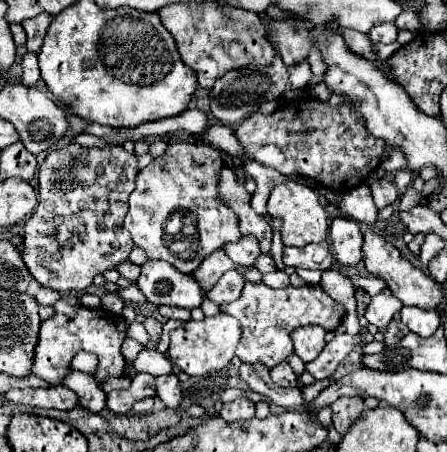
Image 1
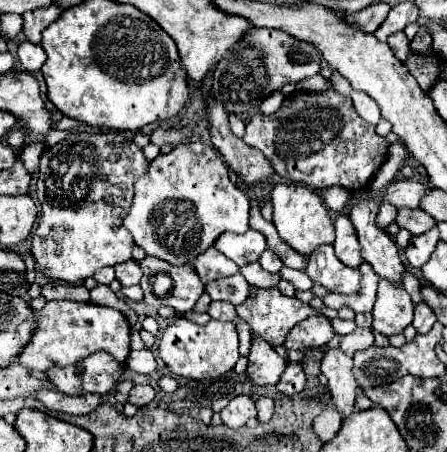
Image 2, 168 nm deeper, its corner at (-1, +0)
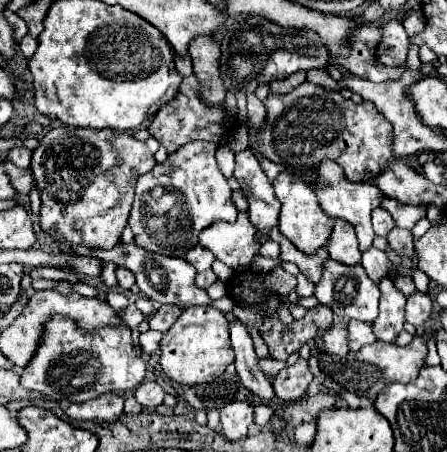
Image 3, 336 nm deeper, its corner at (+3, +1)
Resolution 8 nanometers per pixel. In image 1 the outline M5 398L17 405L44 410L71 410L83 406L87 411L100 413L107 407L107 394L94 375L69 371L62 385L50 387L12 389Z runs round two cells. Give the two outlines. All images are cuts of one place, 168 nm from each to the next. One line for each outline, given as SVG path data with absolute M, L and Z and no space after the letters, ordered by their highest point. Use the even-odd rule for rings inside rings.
M69 371L62 380L62 385L78 395L79 406L83 406L87 411L100 413L106 409L107 394L101 390L101 383L96 381L94 375Z
M64 385L12 389L5 393L5 398L17 405L44 410L71 410L79 406L78 395Z

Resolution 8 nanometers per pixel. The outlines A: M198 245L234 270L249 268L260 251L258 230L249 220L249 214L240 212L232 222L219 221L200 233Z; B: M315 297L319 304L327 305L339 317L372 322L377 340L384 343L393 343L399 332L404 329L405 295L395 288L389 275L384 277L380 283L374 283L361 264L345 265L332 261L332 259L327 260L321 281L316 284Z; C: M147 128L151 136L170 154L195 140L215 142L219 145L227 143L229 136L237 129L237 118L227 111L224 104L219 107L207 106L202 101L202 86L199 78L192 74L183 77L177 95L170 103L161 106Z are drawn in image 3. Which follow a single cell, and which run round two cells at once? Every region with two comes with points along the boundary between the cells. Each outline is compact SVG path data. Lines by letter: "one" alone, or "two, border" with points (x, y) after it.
A: one
B: two, border (378, 284), (377, 286), (380, 290), (379, 311), (374, 322)
C: one

